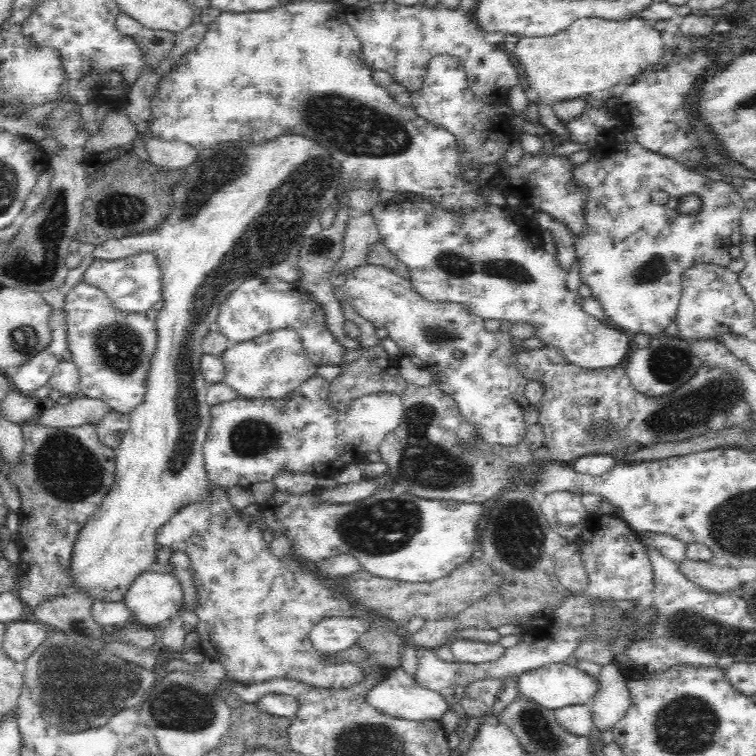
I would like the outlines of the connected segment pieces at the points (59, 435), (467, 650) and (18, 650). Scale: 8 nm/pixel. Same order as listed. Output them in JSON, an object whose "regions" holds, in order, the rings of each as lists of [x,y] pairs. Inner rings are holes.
{"regions":[[[[33,422],[22,425],[22,432],[24,439],[24,458],[22,458],[21,472],[18,475],[16,474],[16,470],[12,470],[7,467],[4,469],[6,470],[6,475],[8,475],[8,477],[10,477],[10,479],[18,485],[18,489],[20,489],[21,508],[18,511],[20,526],[18,527],[18,532],[15,538],[18,546],[20,547],[20,560],[17,562],[18,585],[16,594],[22,600],[22,603],[34,608],[36,604],[40,604],[40,602],[42,602],[44,598],[48,598],[48,596],[64,596],[75,590],[75,587],[77,586],[76,577],[74,577],[72,567],[70,567],[72,566],[74,544],[76,544],[80,530],[86,526],[86,522],[90,520],[92,514],[94,514],[94,512],[102,506],[104,498],[108,496],[108,492],[110,492],[110,490],[112,490],[112,486],[114,486],[114,480],[116,480],[116,451],[112,447],[104,445],[104,443],[100,441],[100,437],[98,437],[98,429],[96,429],[96,425],[93,425],[92,423],[80,425],[74,428],[66,428],[64,430],[55,430],[44,428],[43,426]]],[[[454,637],[448,642],[455,662],[468,662],[470,664],[482,664],[484,662],[497,662],[505,656],[508,646],[500,642],[486,644],[485,642],[466,640]]],[[[17,621],[5,628],[2,650],[18,664],[25,664],[49,636],[49,628],[36,622]]]]}

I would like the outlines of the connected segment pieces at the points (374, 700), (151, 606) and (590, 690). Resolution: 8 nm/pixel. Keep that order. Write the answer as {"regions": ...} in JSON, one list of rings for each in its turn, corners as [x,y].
{"regions":[[[[400,667],[368,688],[365,692],[365,699],[372,708],[380,711],[382,716],[404,721],[436,721],[440,720],[440,717],[447,711],[446,701],[440,693],[420,686]]],[[[142,573],[136,577],[124,600],[136,622],[159,629],[180,612],[183,587],[174,574]]],[[[562,662],[527,670],[517,678],[517,682],[519,684],[519,693],[553,711],[566,708],[566,706],[582,705],[590,707],[594,702],[594,698],[600,692],[598,679],[585,671],[579,670],[577,666],[570,666]]]]}

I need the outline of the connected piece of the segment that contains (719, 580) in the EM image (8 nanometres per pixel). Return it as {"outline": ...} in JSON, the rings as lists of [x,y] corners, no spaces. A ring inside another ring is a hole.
{"outline":[[[684,557],[676,562],[676,568],[690,582],[705,590],[718,591],[719,594],[736,590],[742,582],[732,567],[715,564],[712,559],[703,561]]]}

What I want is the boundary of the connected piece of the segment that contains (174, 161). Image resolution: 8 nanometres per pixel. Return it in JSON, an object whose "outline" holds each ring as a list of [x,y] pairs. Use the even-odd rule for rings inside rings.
{"outline":[[[150,134],[140,138],[145,141],[148,150],[147,160],[154,166],[164,168],[165,170],[182,170],[192,166],[198,160],[196,147],[184,142],[164,142],[154,139]]]}

